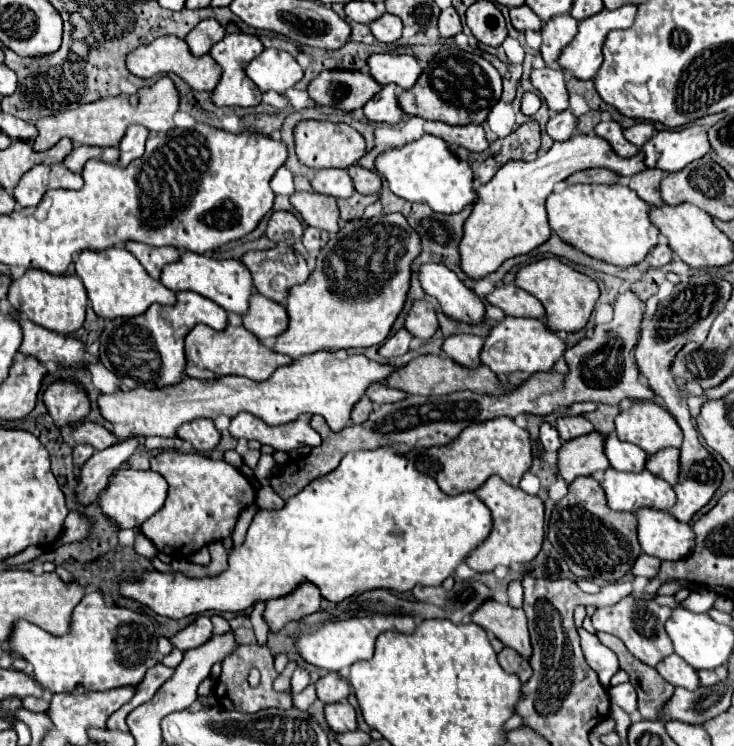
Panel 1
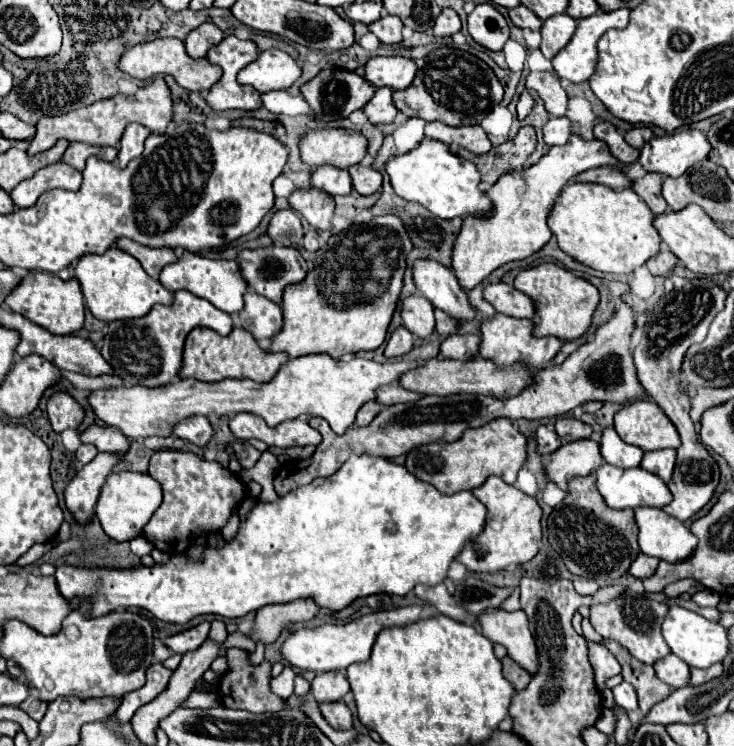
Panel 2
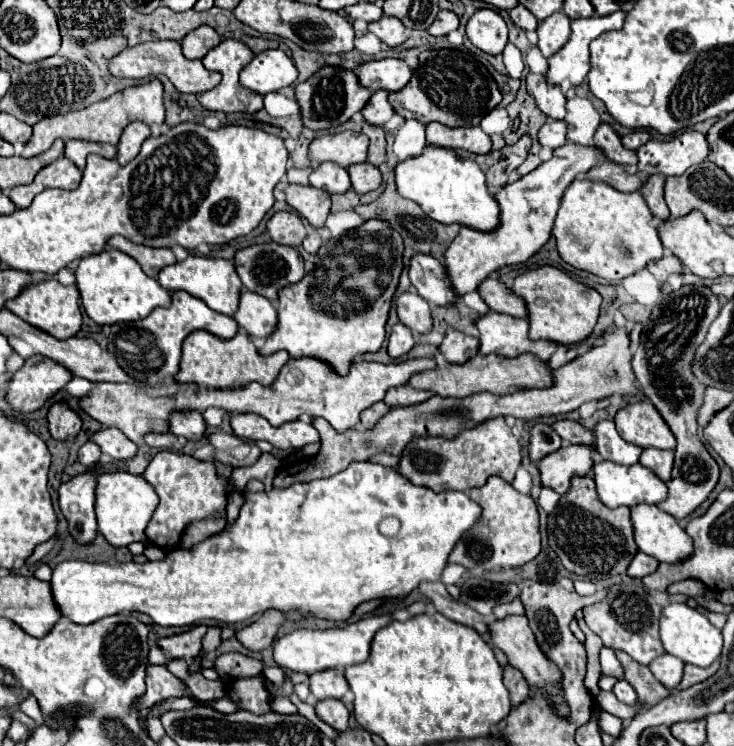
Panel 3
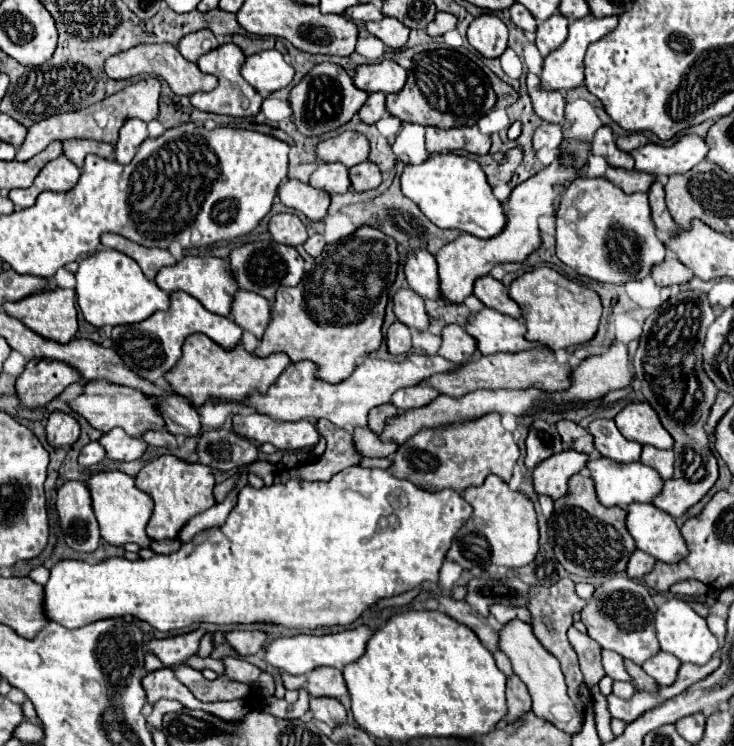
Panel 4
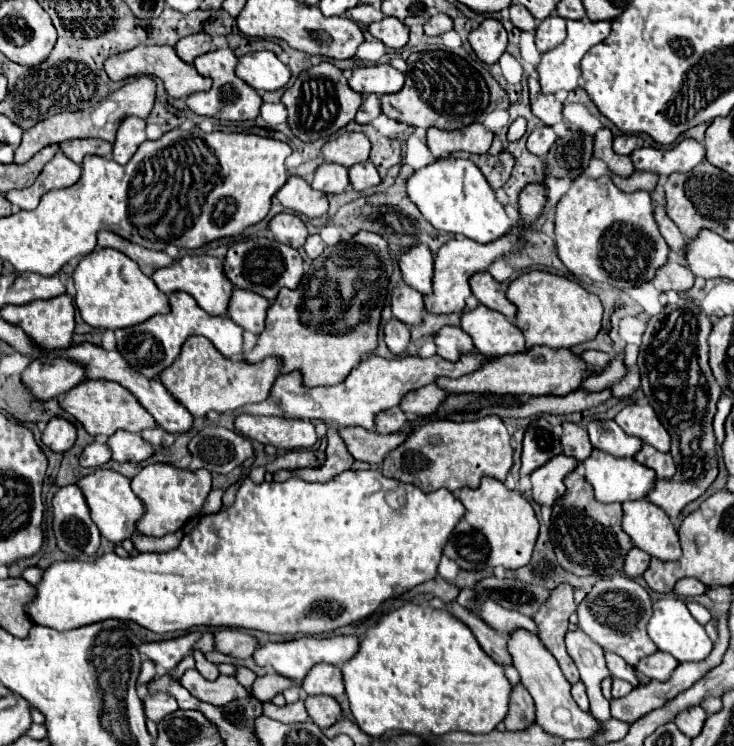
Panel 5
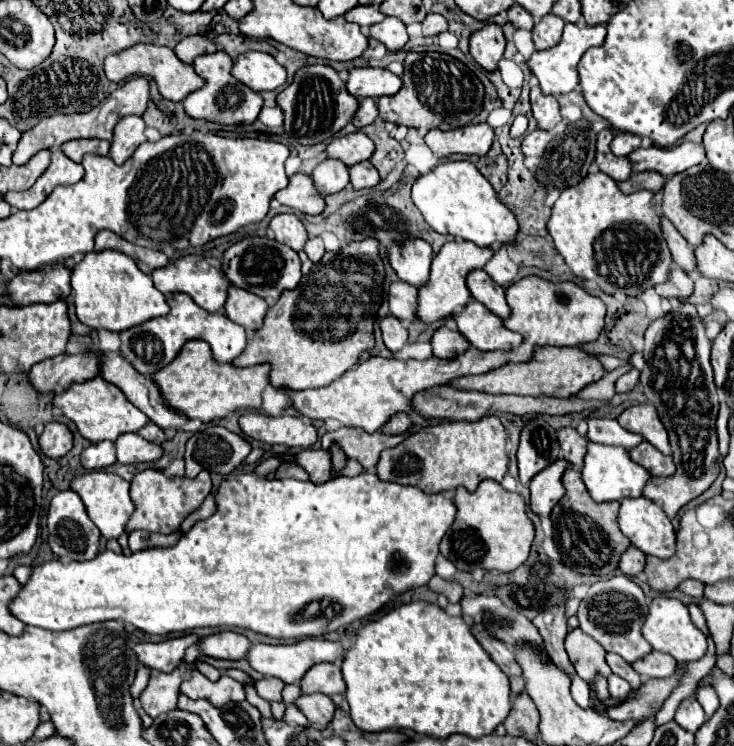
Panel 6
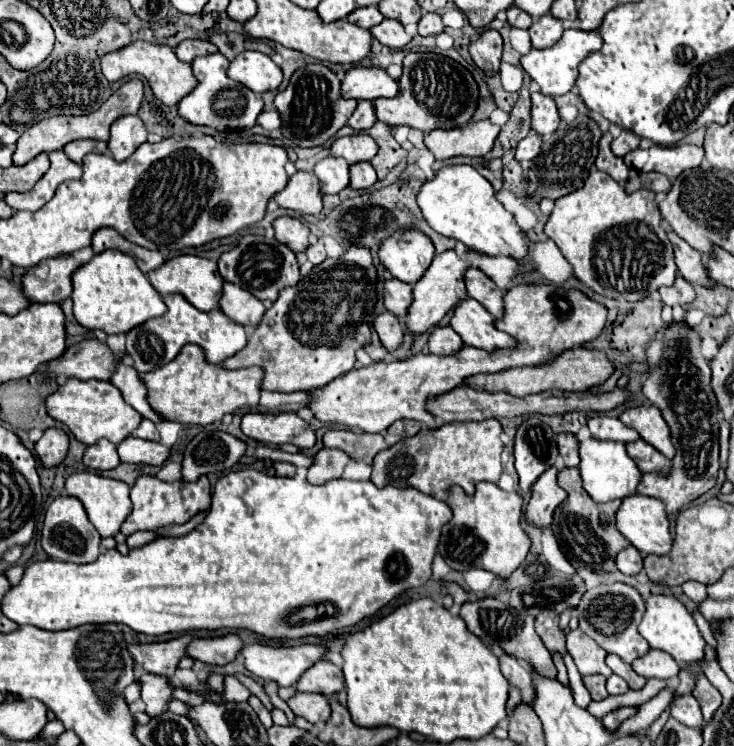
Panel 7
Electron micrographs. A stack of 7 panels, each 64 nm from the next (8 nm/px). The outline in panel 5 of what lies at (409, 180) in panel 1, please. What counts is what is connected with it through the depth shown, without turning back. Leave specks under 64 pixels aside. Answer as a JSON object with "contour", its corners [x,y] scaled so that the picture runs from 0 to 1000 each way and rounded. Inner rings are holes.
{"contour":[[[608,212],[567,228],[556,239],[556,263],[594,308],[629,314],[654,327],[678,322],[695,314],[700,306],[700,298],[692,292],[687,276],[676,268],[676,260],[659,241],[659,233],[640,214]]]}

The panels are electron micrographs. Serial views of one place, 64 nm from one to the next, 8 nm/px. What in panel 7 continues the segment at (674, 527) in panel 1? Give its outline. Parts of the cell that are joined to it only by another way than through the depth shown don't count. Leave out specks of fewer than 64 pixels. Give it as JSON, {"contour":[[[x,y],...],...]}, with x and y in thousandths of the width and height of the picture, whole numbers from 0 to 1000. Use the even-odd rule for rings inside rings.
{"contour":[[[864,662],[847,670],[839,686],[839,705],[856,727],[877,740],[905,745],[916,737],[913,700],[905,684],[905,673]]]}

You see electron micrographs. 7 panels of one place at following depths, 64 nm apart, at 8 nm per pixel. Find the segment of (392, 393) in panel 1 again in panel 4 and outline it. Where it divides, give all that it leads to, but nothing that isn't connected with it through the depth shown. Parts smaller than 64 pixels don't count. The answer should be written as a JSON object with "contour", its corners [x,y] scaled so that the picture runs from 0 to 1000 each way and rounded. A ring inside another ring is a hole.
{"contour":[[[572,515],[567,520],[550,520],[550,523],[540,525],[540,531],[534,531],[534,542],[545,552],[553,552],[553,550],[561,550],[561,547],[583,544],[597,531],[599,531],[597,523],[591,523],[591,520],[580,517],[580,515]]]}

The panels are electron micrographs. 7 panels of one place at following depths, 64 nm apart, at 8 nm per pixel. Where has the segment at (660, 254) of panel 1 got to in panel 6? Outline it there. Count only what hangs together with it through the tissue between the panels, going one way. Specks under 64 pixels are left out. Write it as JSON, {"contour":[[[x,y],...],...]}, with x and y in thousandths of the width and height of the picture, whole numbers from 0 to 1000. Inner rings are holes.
{"contour":[[[916,359],[910,378],[896,381],[891,386],[902,399],[921,399],[921,402],[935,402],[946,391],[946,378],[935,365],[926,365],[926,359]]]}

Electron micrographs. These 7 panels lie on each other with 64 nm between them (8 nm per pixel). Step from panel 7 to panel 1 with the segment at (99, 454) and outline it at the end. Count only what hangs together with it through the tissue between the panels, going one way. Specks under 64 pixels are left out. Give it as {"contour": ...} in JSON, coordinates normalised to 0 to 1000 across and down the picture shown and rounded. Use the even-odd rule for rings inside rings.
{"contour":[[[106,595],[106,598],[101,601],[101,622],[104,622],[104,625],[117,622],[117,617],[120,617],[125,609],[128,609],[128,601],[125,601],[123,595]]]}

